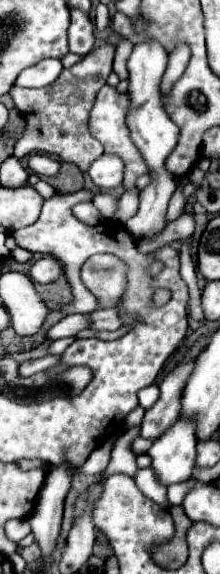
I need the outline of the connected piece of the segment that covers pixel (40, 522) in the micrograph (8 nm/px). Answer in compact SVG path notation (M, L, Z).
M57 466L45 476L45 484L37 496L33 514L27 518L33 528L35 542L43 550L43 558L51 556L57 544L63 518L63 500L71 488L71 476L67 470L67 466Z

